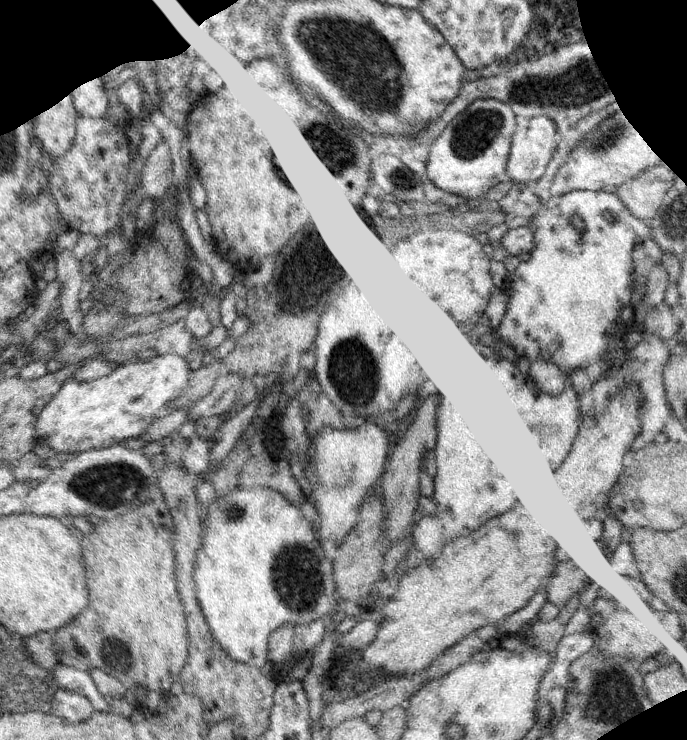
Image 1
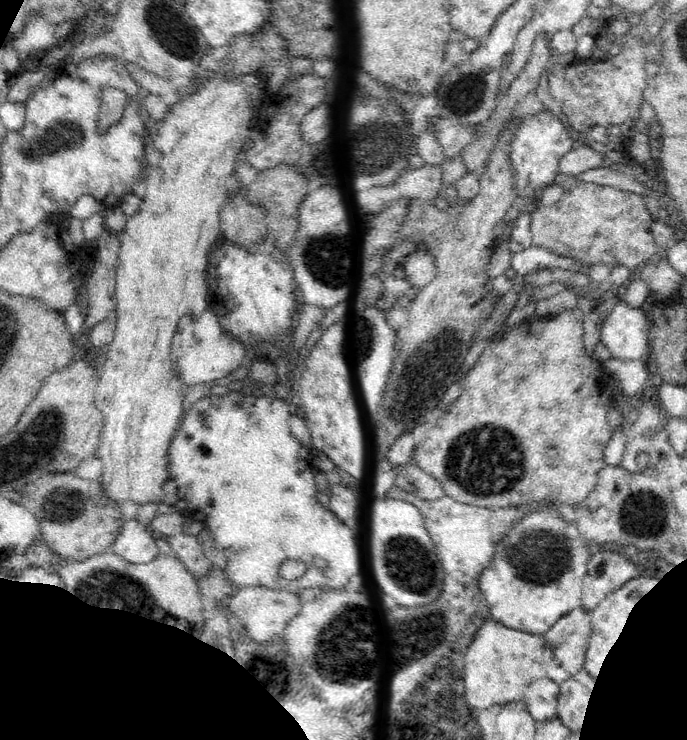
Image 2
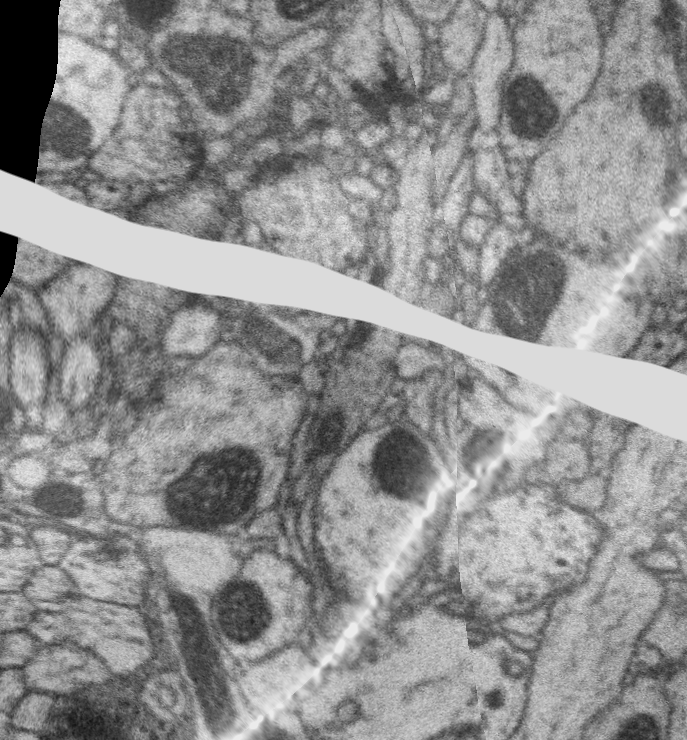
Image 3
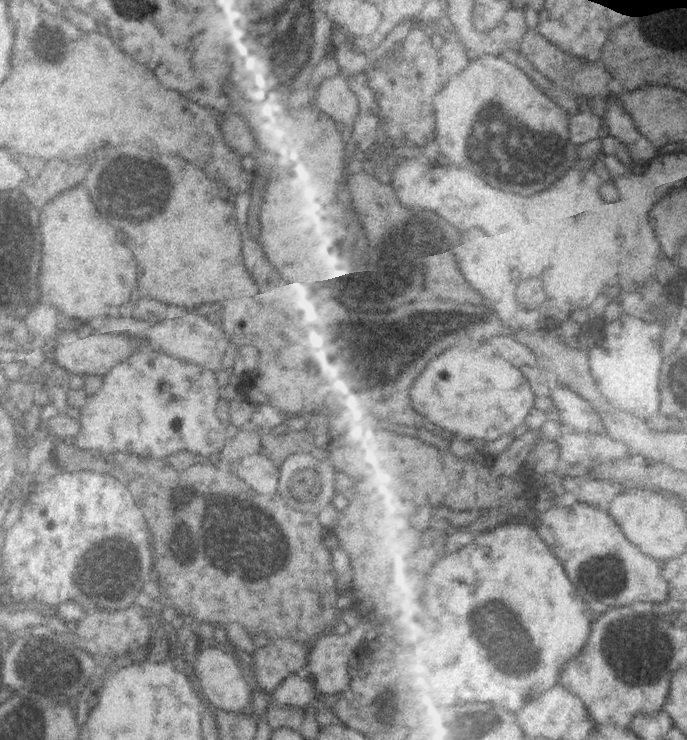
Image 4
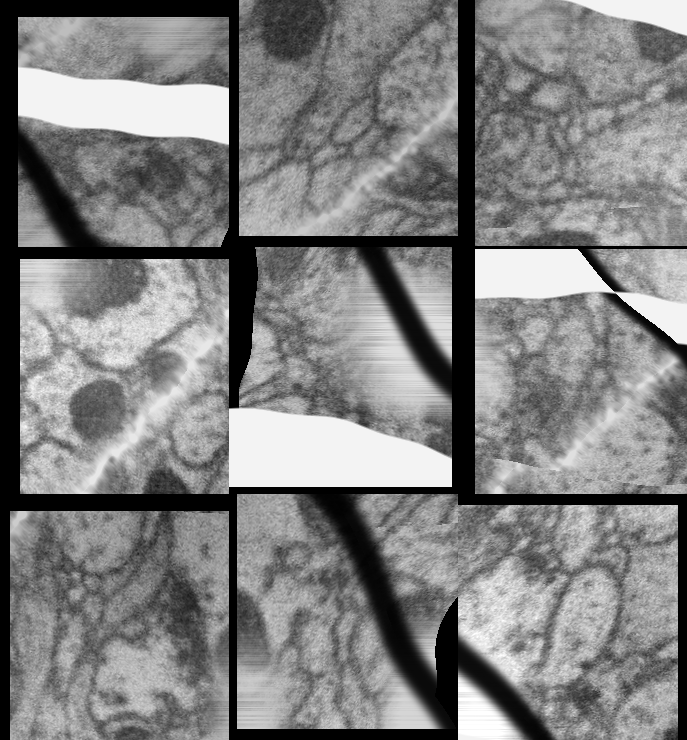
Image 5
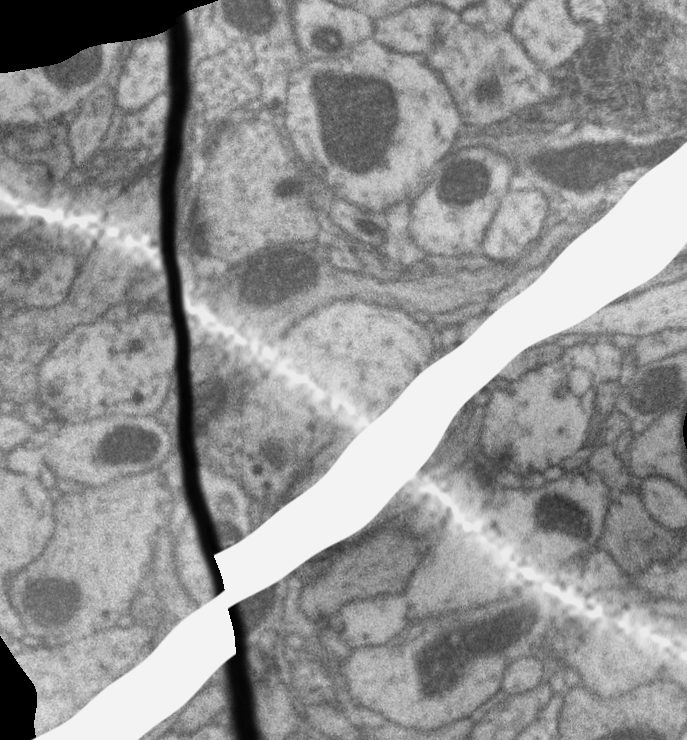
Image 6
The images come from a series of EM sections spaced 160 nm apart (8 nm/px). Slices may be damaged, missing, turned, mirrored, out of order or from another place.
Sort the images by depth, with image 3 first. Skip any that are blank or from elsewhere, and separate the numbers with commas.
3, 2, 1, 6, 5, 4

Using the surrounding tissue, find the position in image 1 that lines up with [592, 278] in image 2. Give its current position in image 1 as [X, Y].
[168, 261]

